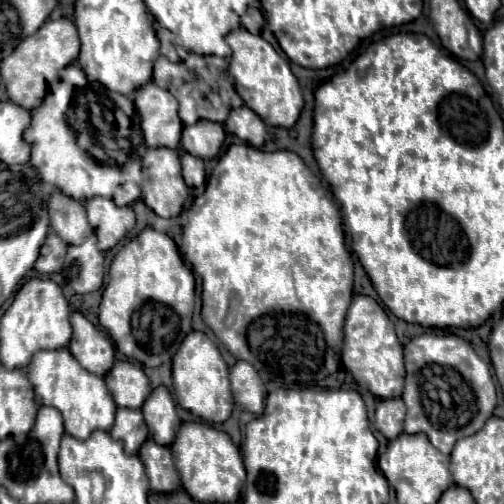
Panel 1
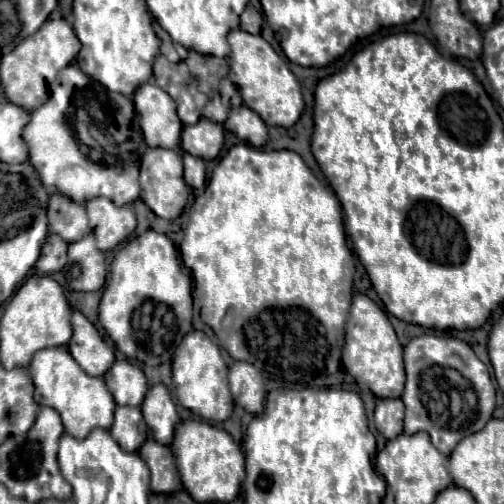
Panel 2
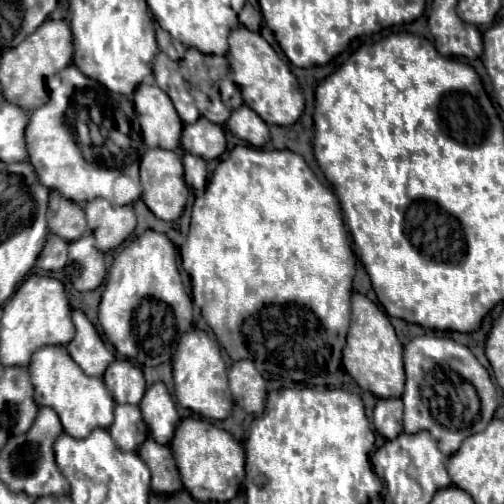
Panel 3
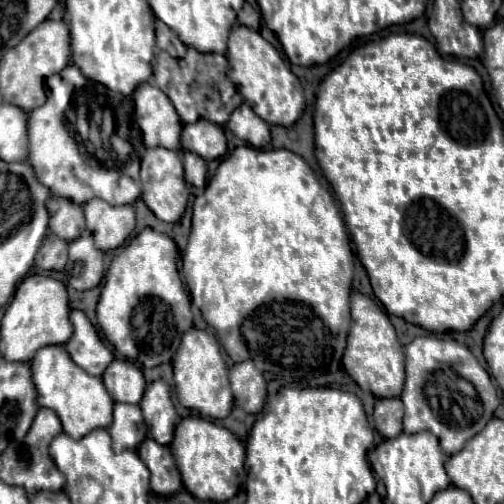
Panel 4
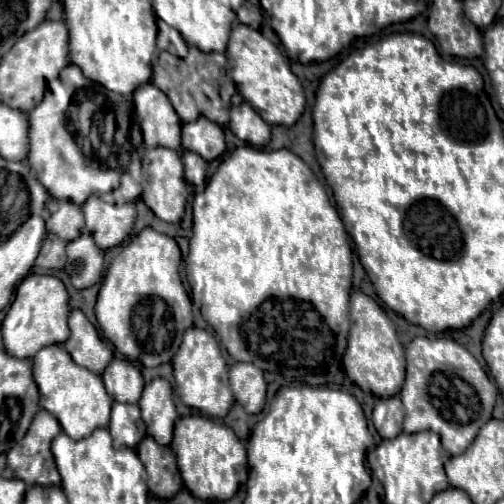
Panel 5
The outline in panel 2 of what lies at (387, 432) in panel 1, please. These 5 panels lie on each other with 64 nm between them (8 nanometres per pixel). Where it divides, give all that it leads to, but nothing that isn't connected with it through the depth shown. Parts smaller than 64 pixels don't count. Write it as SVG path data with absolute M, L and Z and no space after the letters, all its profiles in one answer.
M400 398L379 399L374 412L374 426L376 430L392 440L402 434L402 420L404 420L404 404Z

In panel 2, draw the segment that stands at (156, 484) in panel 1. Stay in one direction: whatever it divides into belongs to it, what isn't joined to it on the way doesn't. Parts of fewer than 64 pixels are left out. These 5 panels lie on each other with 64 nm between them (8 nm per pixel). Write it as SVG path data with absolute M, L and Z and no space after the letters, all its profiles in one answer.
M146 440L142 444L142 448L138 450L138 454L150 468L150 476L152 476L150 488L154 492L170 494L170 492L176 492L182 488L180 474L176 470L174 456L168 446L156 444L156 440Z

